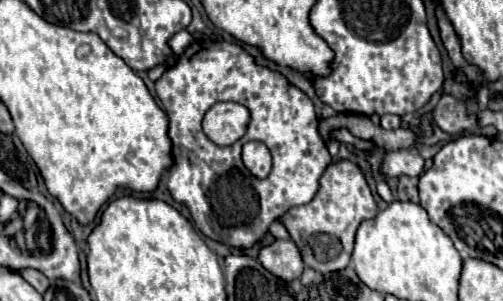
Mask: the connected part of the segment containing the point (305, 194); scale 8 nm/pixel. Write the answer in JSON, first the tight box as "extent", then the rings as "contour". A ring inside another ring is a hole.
{"extent":[156,40,332,250],"contour":[[[226,40],[192,42],[178,62],[156,80],[156,94],[170,118],[176,158],[166,177],[168,190],[176,202],[186,204],[196,228],[206,238],[238,250],[252,248],[268,234],[274,220],[314,198],[318,180],[332,162],[318,134],[314,106],[282,74],[258,66],[238,44]],[[222,100],[234,100],[250,112],[246,134],[232,146],[212,144],[202,132],[204,114]],[[250,140],[264,142],[272,152],[272,176],[264,180],[252,176],[240,158],[242,146]]]}

